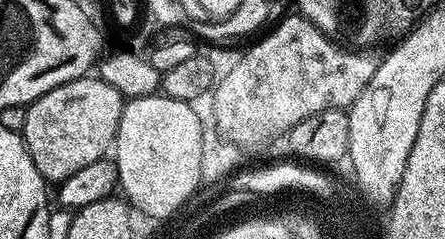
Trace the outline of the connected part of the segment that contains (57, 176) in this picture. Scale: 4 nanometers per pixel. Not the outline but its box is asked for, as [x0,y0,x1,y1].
[23,77,123,181]

